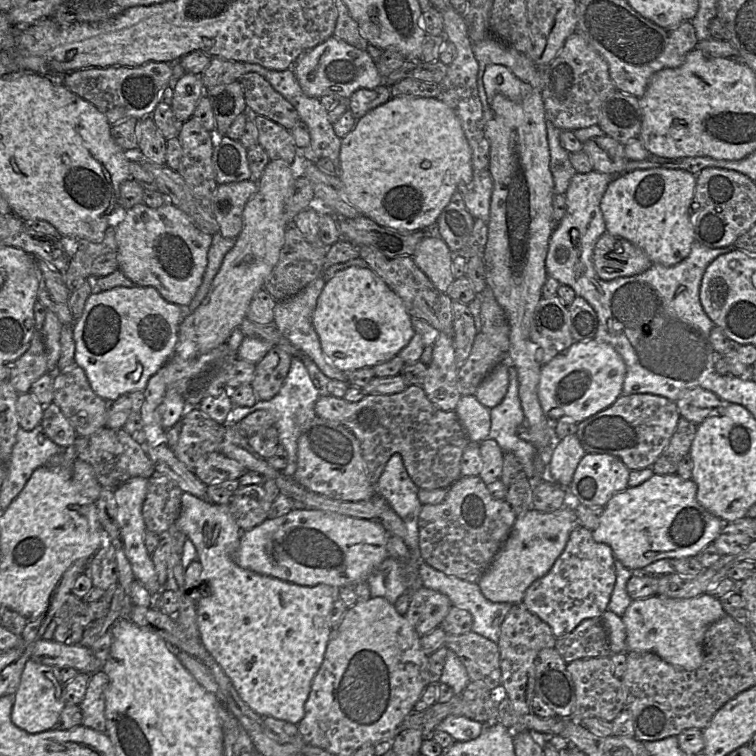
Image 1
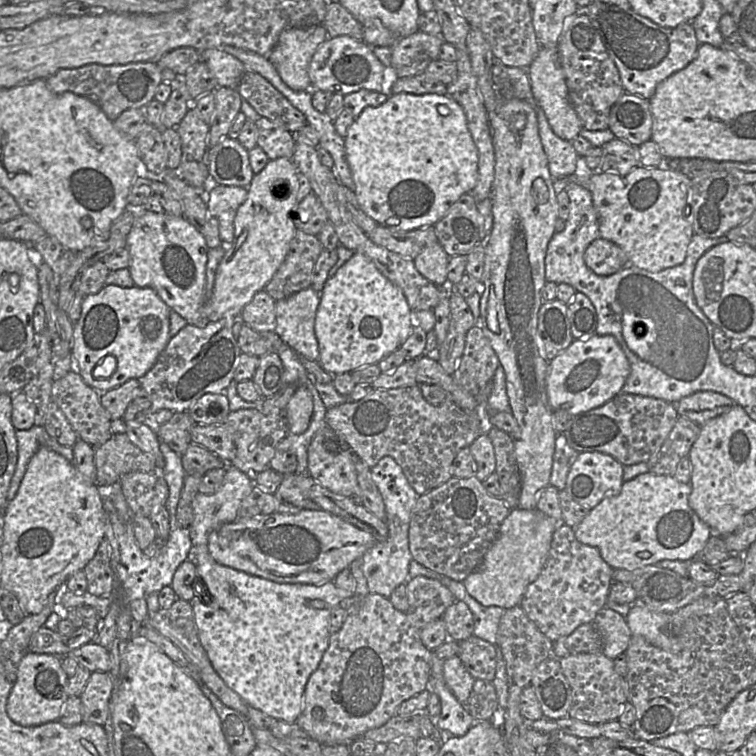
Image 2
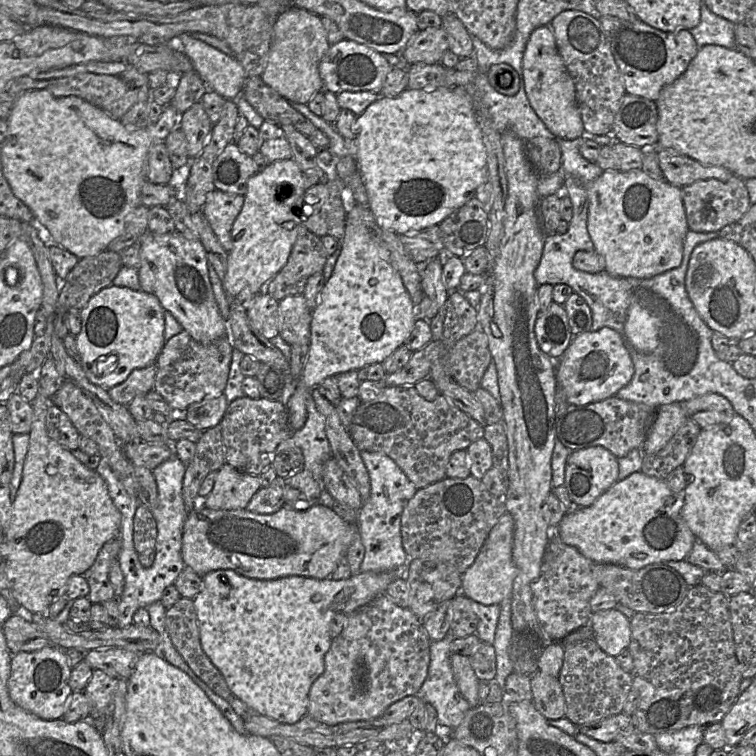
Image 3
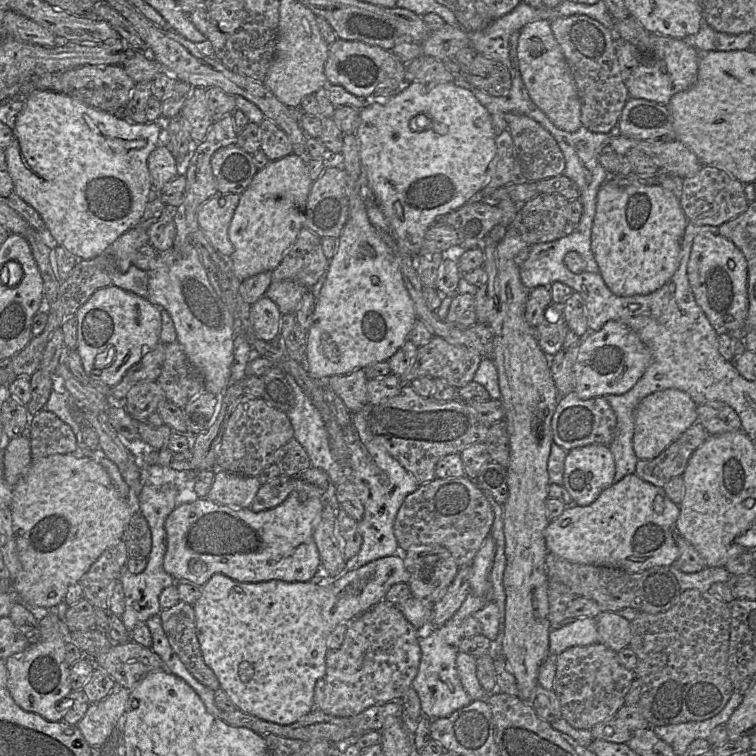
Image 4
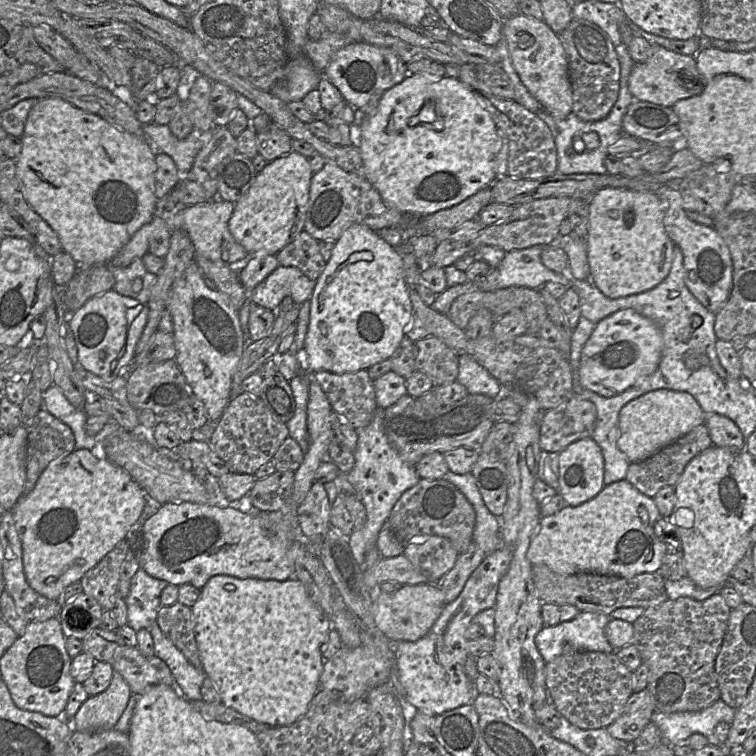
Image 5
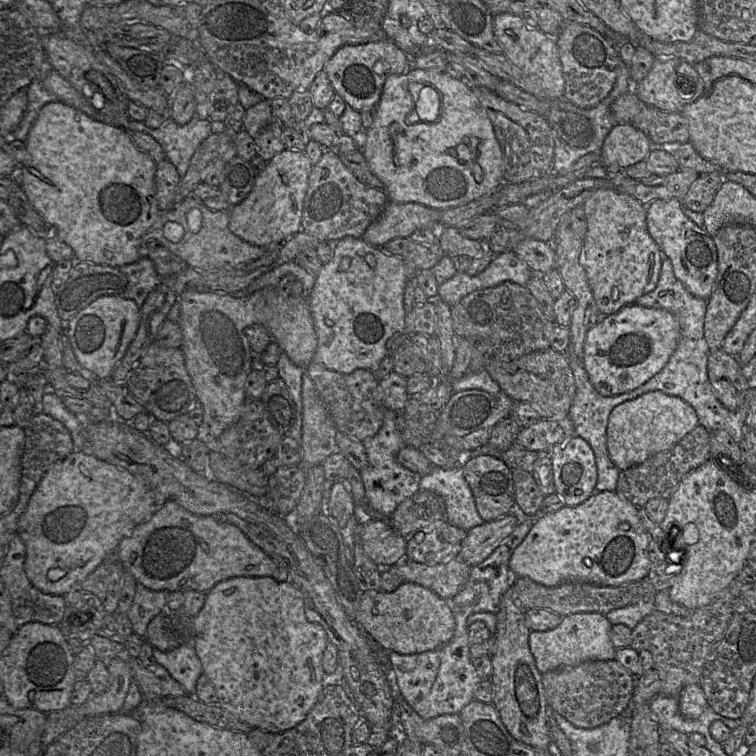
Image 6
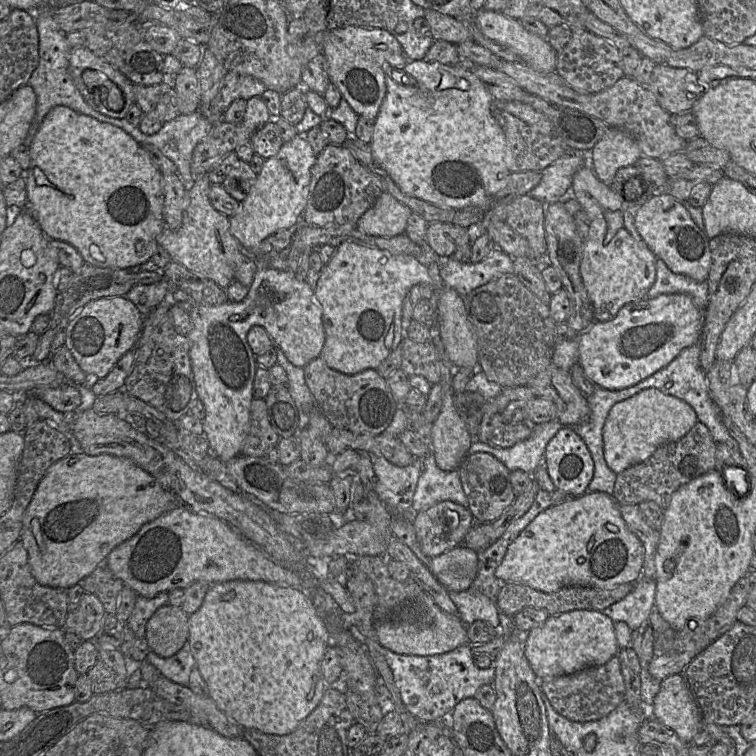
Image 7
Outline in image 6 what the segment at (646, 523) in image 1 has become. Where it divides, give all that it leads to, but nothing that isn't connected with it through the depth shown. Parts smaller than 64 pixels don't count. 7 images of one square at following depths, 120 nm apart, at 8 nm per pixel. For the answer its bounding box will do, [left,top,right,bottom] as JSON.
[509,491,650,587]

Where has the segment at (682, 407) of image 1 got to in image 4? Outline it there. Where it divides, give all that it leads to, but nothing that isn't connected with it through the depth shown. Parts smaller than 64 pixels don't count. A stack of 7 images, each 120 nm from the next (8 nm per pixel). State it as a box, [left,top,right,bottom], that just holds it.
[697,402,741,435]

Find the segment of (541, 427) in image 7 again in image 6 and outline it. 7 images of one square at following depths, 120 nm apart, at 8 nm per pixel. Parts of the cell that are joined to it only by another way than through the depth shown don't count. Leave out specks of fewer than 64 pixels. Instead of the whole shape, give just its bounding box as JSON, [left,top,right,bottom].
[470,443,551,473]

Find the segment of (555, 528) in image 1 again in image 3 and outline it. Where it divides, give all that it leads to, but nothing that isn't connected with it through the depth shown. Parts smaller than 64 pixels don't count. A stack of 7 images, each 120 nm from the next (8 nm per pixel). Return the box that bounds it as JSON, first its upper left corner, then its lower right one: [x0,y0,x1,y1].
[461,513,518,605]

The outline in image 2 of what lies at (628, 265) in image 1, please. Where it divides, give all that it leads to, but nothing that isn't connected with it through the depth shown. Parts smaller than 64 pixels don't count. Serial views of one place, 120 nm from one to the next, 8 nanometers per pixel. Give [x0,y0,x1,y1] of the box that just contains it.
[583,237,629,276]

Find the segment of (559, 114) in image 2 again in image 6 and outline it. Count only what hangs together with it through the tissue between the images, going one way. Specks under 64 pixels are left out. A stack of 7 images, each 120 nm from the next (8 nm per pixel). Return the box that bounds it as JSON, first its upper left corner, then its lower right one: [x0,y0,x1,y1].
[493,13,565,99]

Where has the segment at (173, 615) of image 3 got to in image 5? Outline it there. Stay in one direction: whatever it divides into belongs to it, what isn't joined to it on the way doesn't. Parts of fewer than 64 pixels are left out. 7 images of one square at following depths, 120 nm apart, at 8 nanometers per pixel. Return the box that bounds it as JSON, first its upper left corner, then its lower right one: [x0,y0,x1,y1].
[156,602,202,670]

